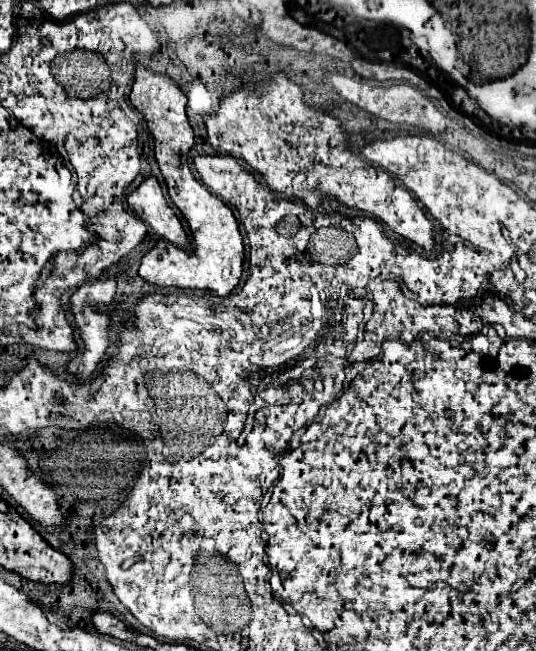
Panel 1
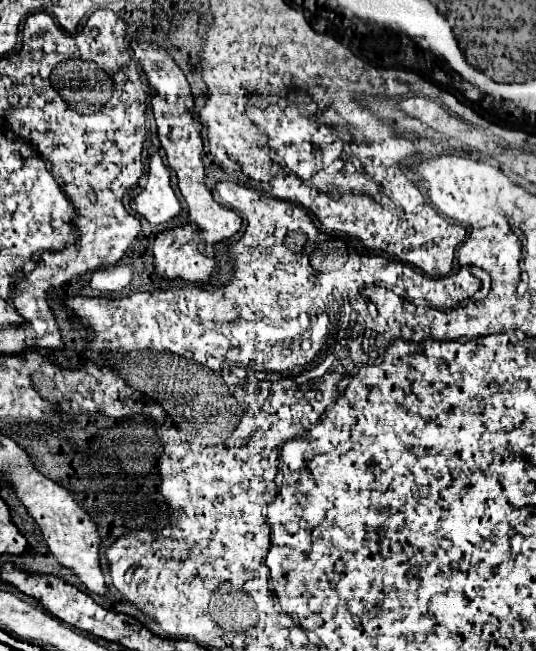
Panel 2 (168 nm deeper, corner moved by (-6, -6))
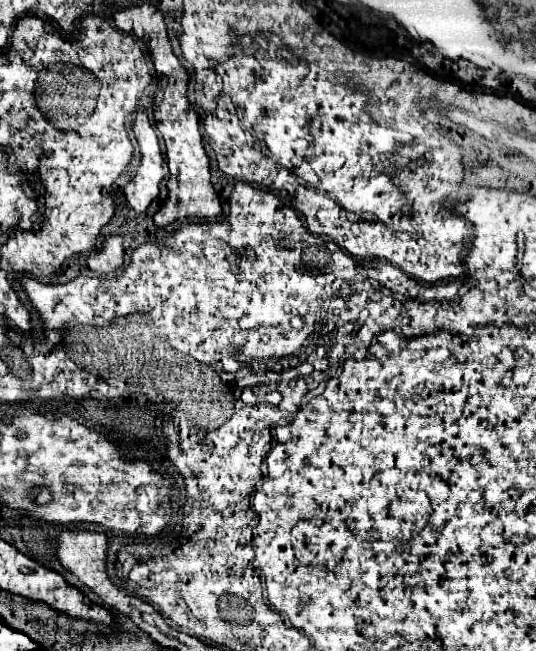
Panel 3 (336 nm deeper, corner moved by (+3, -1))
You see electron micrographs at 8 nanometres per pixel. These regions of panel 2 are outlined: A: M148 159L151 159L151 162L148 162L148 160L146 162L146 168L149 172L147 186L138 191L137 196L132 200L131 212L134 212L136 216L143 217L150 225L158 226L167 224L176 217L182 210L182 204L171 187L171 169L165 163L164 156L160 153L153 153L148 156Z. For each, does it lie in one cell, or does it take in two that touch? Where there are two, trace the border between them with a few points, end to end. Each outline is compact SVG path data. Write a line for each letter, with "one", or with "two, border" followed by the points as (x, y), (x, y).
A: one

